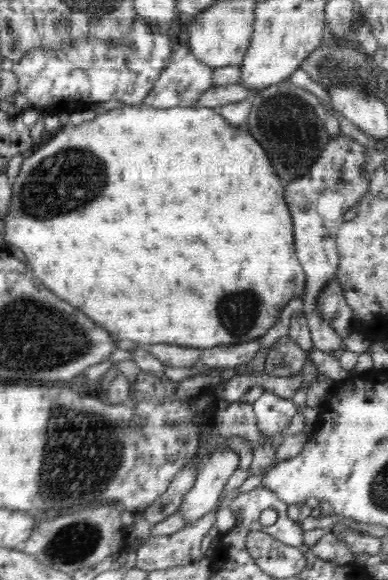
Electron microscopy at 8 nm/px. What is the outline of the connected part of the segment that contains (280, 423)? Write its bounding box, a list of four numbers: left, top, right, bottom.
[252,391,298,436]

